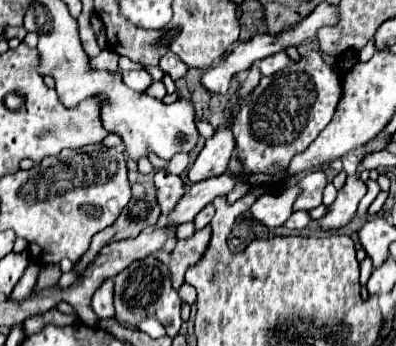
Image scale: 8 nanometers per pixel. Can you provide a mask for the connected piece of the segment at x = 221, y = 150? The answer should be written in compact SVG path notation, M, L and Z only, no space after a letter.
M236 97L230 101L230 105L226 109L226 121L220 125L220 129L214 133L214 137L210 137L206 141L198 159L190 167L190 171L188 171L188 181L190 183L198 183L198 181L204 181L204 179L218 177L218 175L226 173L228 161L230 161L230 157L234 153L234 147L236 147L236 139L232 135L232 121L228 121L230 107L234 103L236 103Z

